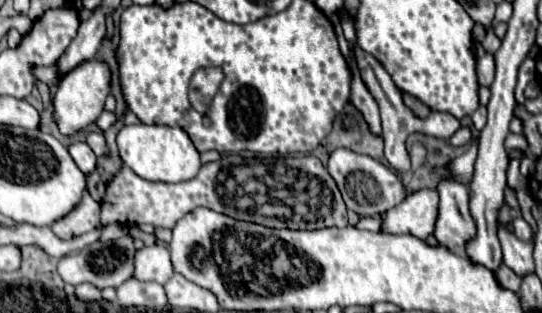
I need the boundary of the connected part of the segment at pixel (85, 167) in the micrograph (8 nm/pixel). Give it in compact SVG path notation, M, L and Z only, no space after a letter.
M86 142L70 144L68 152L70 152L70 156L74 158L74 162L78 164L78 168L84 174L92 174L94 172L94 168L96 168L96 154L92 152L92 148Z

